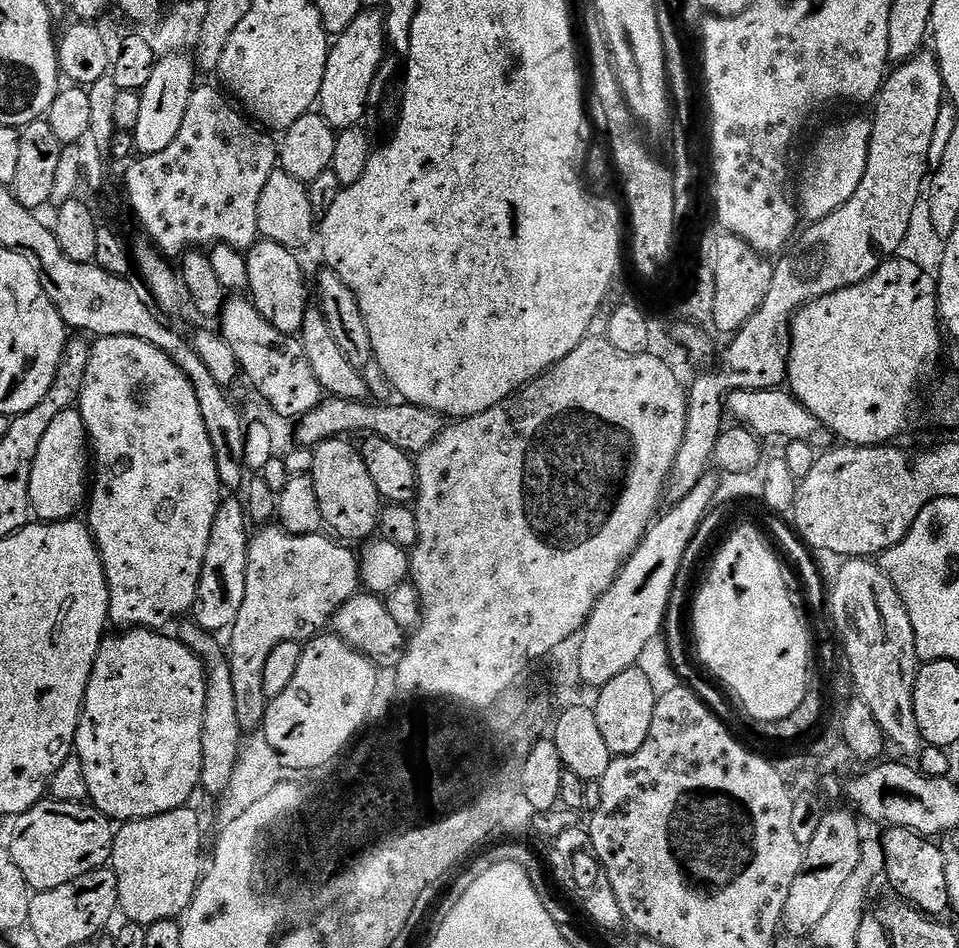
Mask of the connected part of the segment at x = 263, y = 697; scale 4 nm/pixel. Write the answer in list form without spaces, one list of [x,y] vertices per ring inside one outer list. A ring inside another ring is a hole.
[[[279,526],[261,527],[256,533],[248,542],[246,598],[242,602],[242,610],[238,610],[238,618],[232,623],[232,637],[228,644],[226,640],[230,678],[234,682],[234,711],[238,713],[238,726],[242,726],[245,734],[259,733],[264,726],[270,697],[262,686],[262,673],[266,670],[270,650],[274,650],[274,646],[282,646],[282,642],[307,642],[313,636],[321,635],[335,613],[362,588],[357,553],[352,553],[348,549],[351,547],[337,542],[331,535],[295,536]]]

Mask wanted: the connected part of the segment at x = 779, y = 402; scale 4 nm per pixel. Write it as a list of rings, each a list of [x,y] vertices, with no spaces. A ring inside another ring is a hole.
[[[783,387],[731,392],[726,397],[726,412],[731,419],[732,416],[736,419],[733,421],[737,425],[750,429],[758,438],[781,436],[781,441],[810,442],[818,450],[831,449],[834,444],[831,430]]]

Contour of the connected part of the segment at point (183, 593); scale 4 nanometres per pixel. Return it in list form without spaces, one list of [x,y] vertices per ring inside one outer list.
[[[101,336],[91,345],[91,349],[90,366],[86,366],[86,382],[80,391],[78,410],[84,419],[90,441],[90,452],[94,457],[94,479],[90,484],[90,499],[86,504],[86,513],[88,512],[86,523],[96,540],[106,574],[110,594],[108,618],[113,625],[117,624],[117,629],[120,630],[130,628],[164,630],[167,629],[167,624],[175,625],[181,618],[187,617],[192,607],[196,605],[198,582],[202,574],[202,566],[206,562],[206,550],[210,546],[214,520],[222,499],[222,485],[218,478],[214,446],[210,446],[210,434],[206,432],[206,422],[202,418],[202,409],[198,406],[198,394],[194,394],[194,386],[190,378],[186,378],[186,374],[182,374],[182,370],[174,362],[170,362],[170,358],[162,354],[162,350],[150,346],[150,342],[142,342],[138,338],[129,336]]]

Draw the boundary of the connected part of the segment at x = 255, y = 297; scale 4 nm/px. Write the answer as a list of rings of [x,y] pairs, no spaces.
[[[257,239],[256,243],[246,252],[248,258],[248,287],[250,299],[255,304],[258,314],[262,314],[262,318],[266,318],[266,322],[270,322],[270,326],[274,326],[281,334],[299,333],[308,309],[310,301],[308,301],[308,292],[310,296],[310,288],[304,285],[304,272],[300,269],[300,260],[295,251],[286,246],[282,246],[273,240]]]

